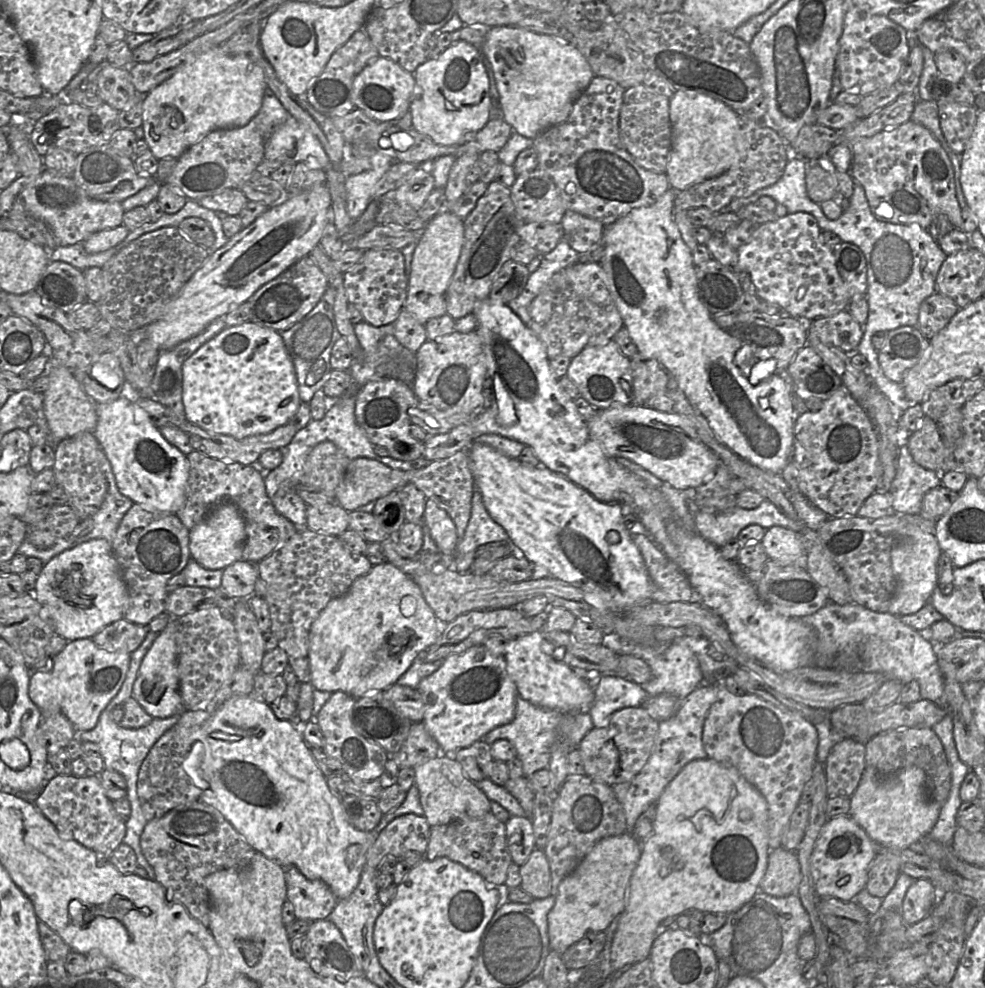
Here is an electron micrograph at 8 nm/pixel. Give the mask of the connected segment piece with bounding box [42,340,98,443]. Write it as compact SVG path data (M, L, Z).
M46 344L43 352L50 361L49 386L44 394L44 414L53 437L58 443L82 432L94 432L97 425L96 402L83 390L73 373L61 365L51 355L50 347Z

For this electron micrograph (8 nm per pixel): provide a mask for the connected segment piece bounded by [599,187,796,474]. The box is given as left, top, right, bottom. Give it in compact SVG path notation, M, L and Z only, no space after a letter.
M669 188L654 204L650 206L644 206L644 207L639 207L639 208L634 208L632 209L627 215L619 218L615 222L607 225L606 229L604 229L603 233L603 240L605 242L605 248L604 248L604 254L603 257L600 260L600 265L604 271L605 274L605 284L607 286L607 289L609 290L613 300L615 301L616 307L620 313L620 316L623 320L624 327L628 330L628 333L635 343L638 352L646 356L647 358L650 359L655 359L658 361L659 365L664 368L667 373L669 374L670 377L673 377L675 381L677 382L679 388L685 393L686 397L688 400L691 402L691 404L707 419L709 426L711 429L714 431L716 437L724 443L731 451L733 451L735 454L737 454L740 458L743 460L749 462L750 464L764 470L768 471L774 474L781 474L781 471L785 468L786 464L791 460L792 452L793 452L793 440L794 440L794 423L796 420L796 413L793 410L792 406L792 400L791 400L791 395L790 391L785 383L785 381L779 376L779 375L772 375L768 377L767 379L759 382L757 385L751 385L748 380L748 376L752 371L752 368L754 367L755 363L755 356L752 353L751 347L745 343L743 343L741 340L733 337L730 335L727 331L723 330L720 328L713 320L713 315L708 311L708 309L704 306L704 304L701 302L699 299L698 293L697 293L697 286L696 286L696 276L695 276L695 266L693 263L692 259L692 251L690 248L686 245L686 243L683 241L680 231L678 229L678 226L675 222L674 219L674 200L675 200L675 195L676 191L673 188Z

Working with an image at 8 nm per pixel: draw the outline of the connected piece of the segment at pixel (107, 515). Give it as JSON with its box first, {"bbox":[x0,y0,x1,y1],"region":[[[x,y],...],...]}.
{"bbox":[17,461,134,565],"region":[[[104,461],[103,465],[106,469],[104,475],[107,480],[108,489],[104,501],[99,510],[94,515],[86,518],[85,520],[80,521],[79,524],[76,526],[76,528],[69,535],[60,539],[53,546],[47,549],[36,548],[30,543],[30,541],[26,537],[22,542],[22,544],[20,545],[20,547],[18,548],[17,551],[18,554],[23,554],[27,558],[28,557],[38,558],[43,563],[43,565],[46,565],[52,558],[61,554],[62,552],[72,549],[78,546],[79,544],[87,542],[92,539],[105,539],[111,545],[123,517],[130,509],[130,507],[134,504],[134,502],[130,498],[120,493],[116,485],[115,477],[109,461]]]}

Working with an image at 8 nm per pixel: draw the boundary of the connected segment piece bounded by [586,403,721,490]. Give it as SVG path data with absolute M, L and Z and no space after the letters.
M634 403L620 404L598 410L590 420L586 421L590 437L599 443L607 456L627 458L675 489L695 489L708 482L721 463L718 456L699 438L689 420L674 412L665 413Z

